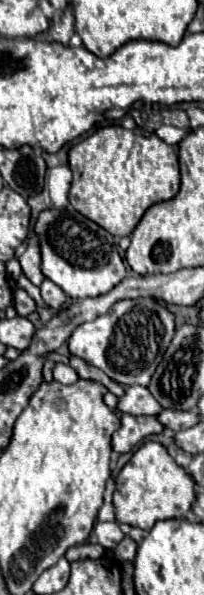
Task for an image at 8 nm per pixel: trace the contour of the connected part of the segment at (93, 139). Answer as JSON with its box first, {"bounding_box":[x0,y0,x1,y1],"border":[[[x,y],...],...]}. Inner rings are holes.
{"bounding_box":[68,127,180,237],"border":[[[100,127],[90,137],[70,149],[68,165],[74,175],[68,195],[72,207],[116,237],[132,235],[132,231],[152,205],[170,201],[180,191],[180,169],[176,149],[164,143],[156,133],[146,133],[142,129],[128,131],[124,127]]]}

